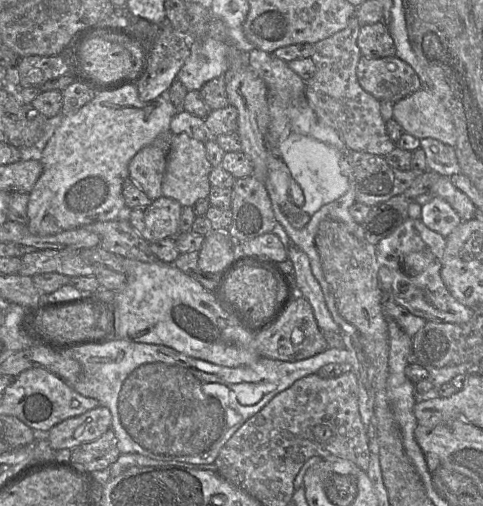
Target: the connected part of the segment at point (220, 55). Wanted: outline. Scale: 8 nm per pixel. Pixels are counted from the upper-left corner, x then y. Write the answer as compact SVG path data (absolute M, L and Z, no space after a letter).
M191 35L190 55L177 74L188 91L202 86L225 74L228 67L227 46L210 36L196 38Z

